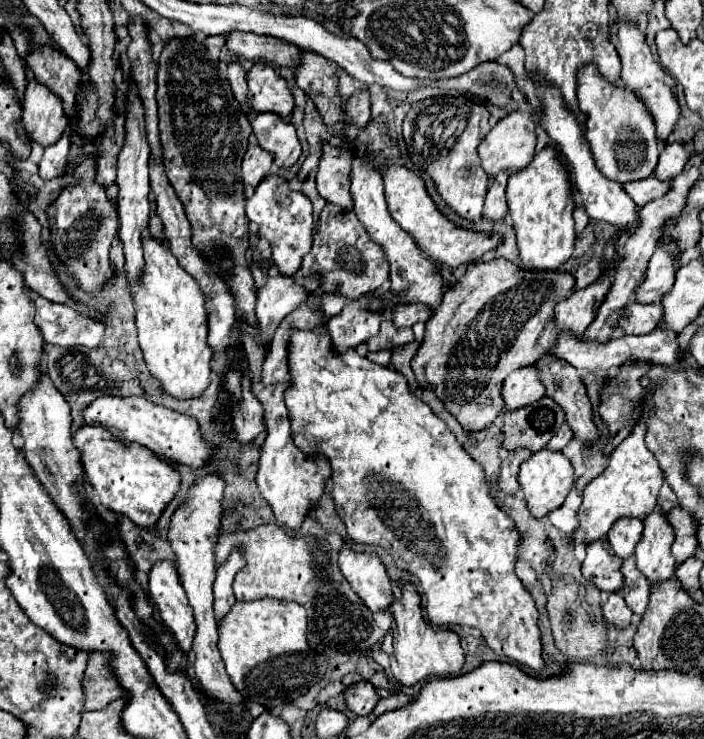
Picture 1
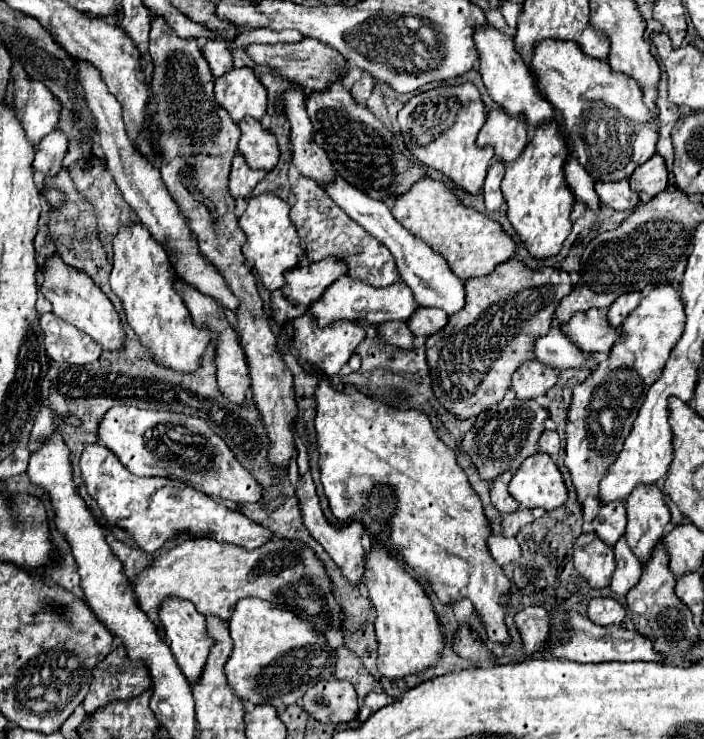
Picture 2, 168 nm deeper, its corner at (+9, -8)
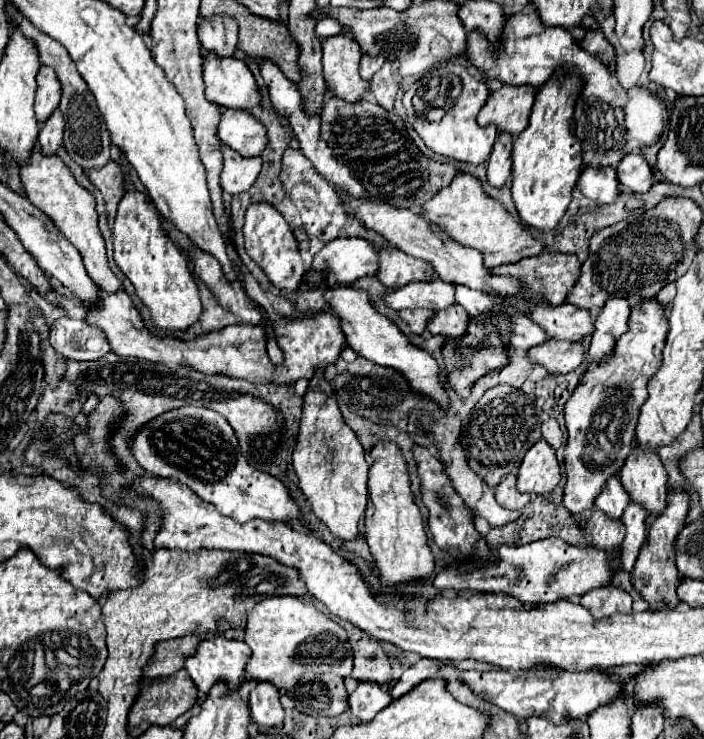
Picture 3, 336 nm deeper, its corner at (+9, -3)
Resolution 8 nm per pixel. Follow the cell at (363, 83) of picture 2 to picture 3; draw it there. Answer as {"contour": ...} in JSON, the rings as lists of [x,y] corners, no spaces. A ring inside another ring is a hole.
{"contour":[[[362,56],[362,60],[360,60],[360,76],[362,76],[366,82],[370,82],[372,76],[382,68],[382,64],[384,64],[384,58],[382,58],[382,56],[378,56],[378,58]]]}

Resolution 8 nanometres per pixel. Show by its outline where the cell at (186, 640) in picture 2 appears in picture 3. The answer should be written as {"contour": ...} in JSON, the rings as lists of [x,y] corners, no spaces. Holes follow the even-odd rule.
{"contour":[[[212,636],[200,640],[196,654],[184,658],[184,668],[194,680],[200,692],[208,692],[218,680],[228,682],[228,688],[236,690],[244,678],[244,666],[250,650],[240,640],[228,640],[224,636]]]}

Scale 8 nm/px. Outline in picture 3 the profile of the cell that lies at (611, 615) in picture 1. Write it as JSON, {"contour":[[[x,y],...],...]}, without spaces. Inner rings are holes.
{"contour":[[[604,586],[604,588],[596,588],[596,590],[586,592],[580,598],[580,604],[586,606],[594,618],[612,616],[616,612],[622,612],[622,614],[632,612],[630,594],[620,588],[614,588],[614,586]]]}

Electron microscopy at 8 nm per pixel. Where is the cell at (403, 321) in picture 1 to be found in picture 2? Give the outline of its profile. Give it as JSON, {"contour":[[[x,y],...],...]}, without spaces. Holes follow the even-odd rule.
{"contour":[[[418,309],[410,319],[408,327],[414,331],[414,335],[424,335],[430,337],[438,331],[442,331],[448,323],[448,315],[440,309]]]}

